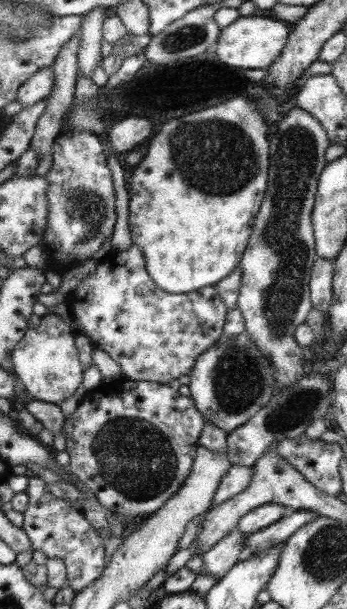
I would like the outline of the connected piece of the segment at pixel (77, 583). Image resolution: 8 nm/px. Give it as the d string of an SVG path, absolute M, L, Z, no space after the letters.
M28 473L27 507L23 511L21 530L29 538L33 550L42 551L47 558L61 558L65 564L65 579L74 593L85 590L101 575L105 564L105 545L103 539L83 519L81 512L68 505L63 498L57 498L47 491L47 484L36 475Z

